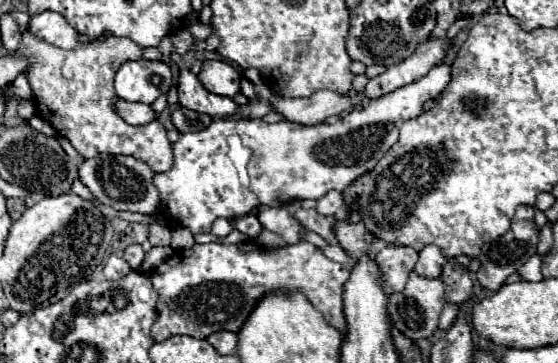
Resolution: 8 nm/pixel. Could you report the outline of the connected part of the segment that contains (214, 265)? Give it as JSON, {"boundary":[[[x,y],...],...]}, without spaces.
{"boundary":[[[308,241],[286,245],[278,249],[258,247],[254,243],[204,243],[184,251],[176,251],[150,275],[160,299],[156,303],[156,323],[152,325],[152,339],[156,343],[172,335],[190,335],[206,339],[216,331],[238,333],[256,303],[274,291],[304,293],[308,301],[324,315],[324,319],[346,335],[342,293],[350,277],[348,267],[330,261],[322,249]]]}

